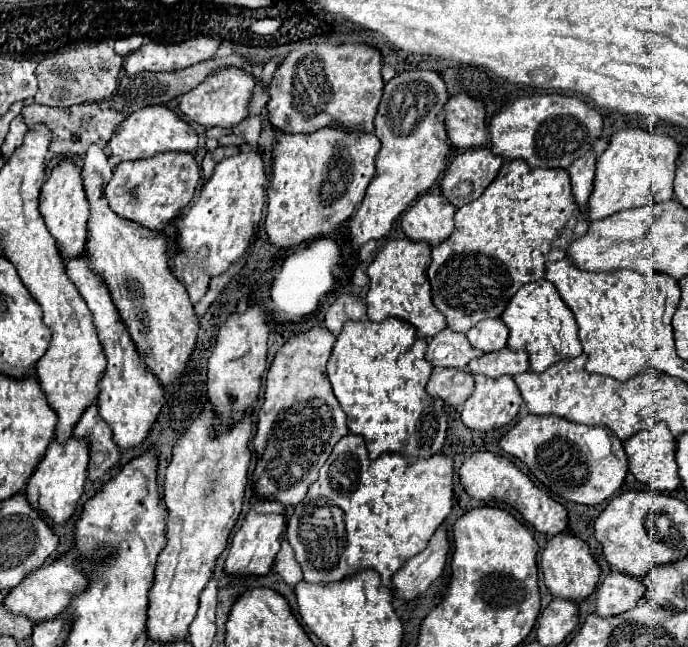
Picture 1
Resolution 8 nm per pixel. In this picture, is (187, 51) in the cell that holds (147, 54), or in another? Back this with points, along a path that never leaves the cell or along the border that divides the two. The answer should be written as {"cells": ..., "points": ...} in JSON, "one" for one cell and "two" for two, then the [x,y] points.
{"cells":"one","points":[[162,60]]}

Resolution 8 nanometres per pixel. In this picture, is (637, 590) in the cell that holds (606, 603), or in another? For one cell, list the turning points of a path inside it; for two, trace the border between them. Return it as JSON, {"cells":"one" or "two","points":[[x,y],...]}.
{"cells":"one","points":[[615,600]]}

